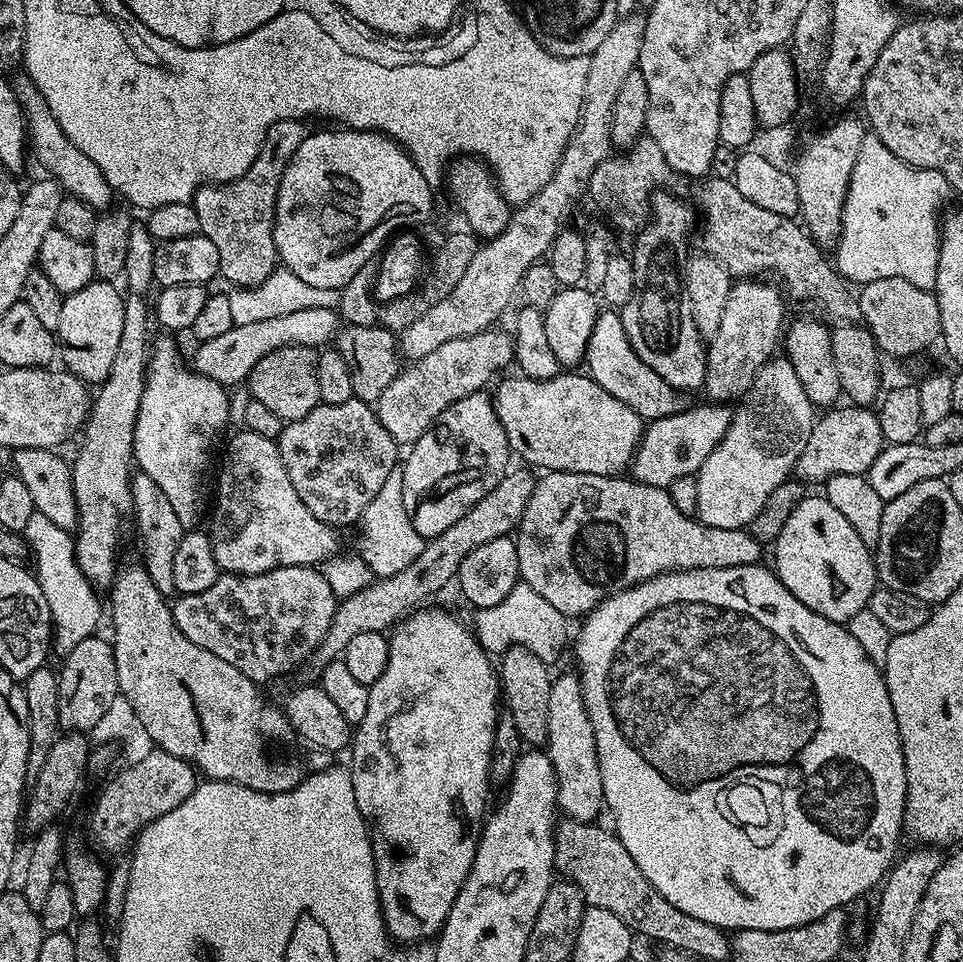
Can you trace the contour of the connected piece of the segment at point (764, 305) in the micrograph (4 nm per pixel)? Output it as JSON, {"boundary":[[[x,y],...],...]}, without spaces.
{"boundary":[[[740,278],[733,283],[730,298],[726,298],[726,311],[722,314],[722,322],[714,338],[707,341],[706,374],[702,392],[703,395],[708,395],[705,397],[709,401],[723,405],[739,401],[754,382],[758,370],[762,370],[766,361],[777,355],[782,329],[786,324],[786,296],[775,283],[763,284],[762,281],[760,278]]]}

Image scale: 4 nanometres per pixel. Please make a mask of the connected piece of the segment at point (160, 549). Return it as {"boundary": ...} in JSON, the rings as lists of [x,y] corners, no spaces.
{"boundary":[[[141,470],[132,477],[132,516],[134,528],[136,524],[136,532],[140,535],[140,548],[144,551],[144,569],[165,598],[175,597],[177,590],[174,586],[174,553],[178,550],[178,542],[182,542],[186,529],[179,522],[173,506],[170,506],[165,491]]]}

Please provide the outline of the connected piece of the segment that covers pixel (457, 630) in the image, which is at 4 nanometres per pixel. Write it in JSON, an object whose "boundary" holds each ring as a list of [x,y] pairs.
{"boundary":[[[424,606],[419,610],[413,611],[411,614],[404,617],[399,624],[391,629],[388,636],[388,657],[386,658],[386,670],[382,670],[382,674],[376,681],[370,685],[368,689],[368,701],[366,702],[366,716],[362,718],[362,722],[355,725],[354,731],[350,736],[350,753],[352,752],[352,764],[350,763],[350,771],[352,774],[352,785],[354,786],[354,802],[358,802],[358,810],[364,815],[365,821],[370,829],[372,838],[372,853],[374,854],[374,866],[376,867],[376,889],[380,895],[380,913],[384,915],[384,924],[388,928],[388,934],[393,941],[399,942],[404,946],[415,946],[421,942],[428,942],[433,939],[443,928],[446,918],[450,914],[450,910],[454,906],[454,902],[458,898],[458,894],[464,885],[464,879],[470,874],[470,866],[474,862],[474,854],[476,853],[476,844],[480,840],[480,829],[486,819],[486,807],[484,803],[488,800],[488,788],[490,789],[488,778],[488,767],[492,761],[492,747],[494,746],[494,730],[496,729],[496,717],[499,705],[502,700],[500,691],[500,681],[498,679],[497,669],[494,667],[494,660],[483,646],[476,639],[473,629],[467,623],[465,625],[460,620],[455,620],[448,612],[443,612],[440,608],[428,608],[432,606]]]}

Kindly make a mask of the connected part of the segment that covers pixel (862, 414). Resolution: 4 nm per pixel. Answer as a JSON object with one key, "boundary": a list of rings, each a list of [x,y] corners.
{"boundary":[[[833,406],[823,413],[824,416],[820,421],[811,425],[808,441],[806,442],[806,450],[802,450],[802,454],[798,458],[794,472],[801,481],[817,480],[823,482],[829,480],[834,474],[858,474],[865,475],[870,470],[870,466],[874,466],[874,458],[878,458],[878,454],[886,447],[884,443],[884,435],[882,434],[882,426],[878,426],[878,418],[876,412],[868,406],[847,406],[848,408],[840,408],[841,406]]]}

